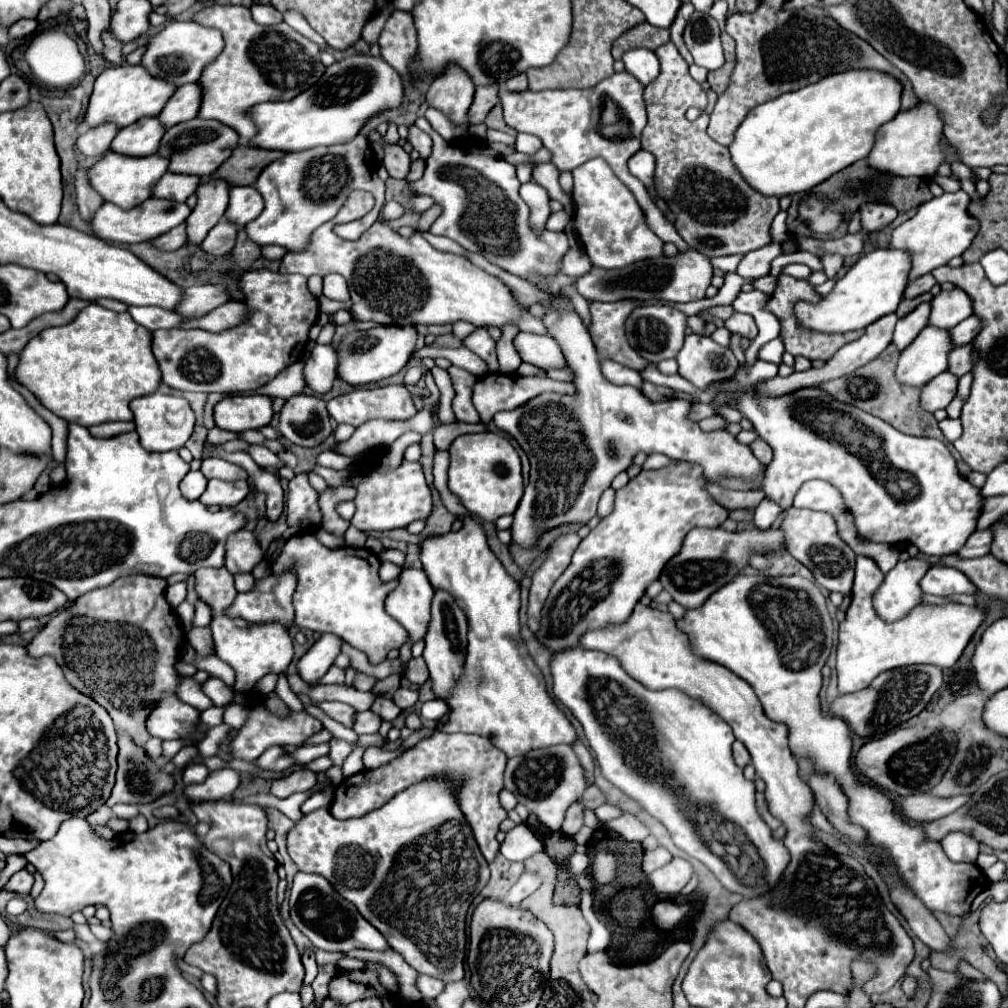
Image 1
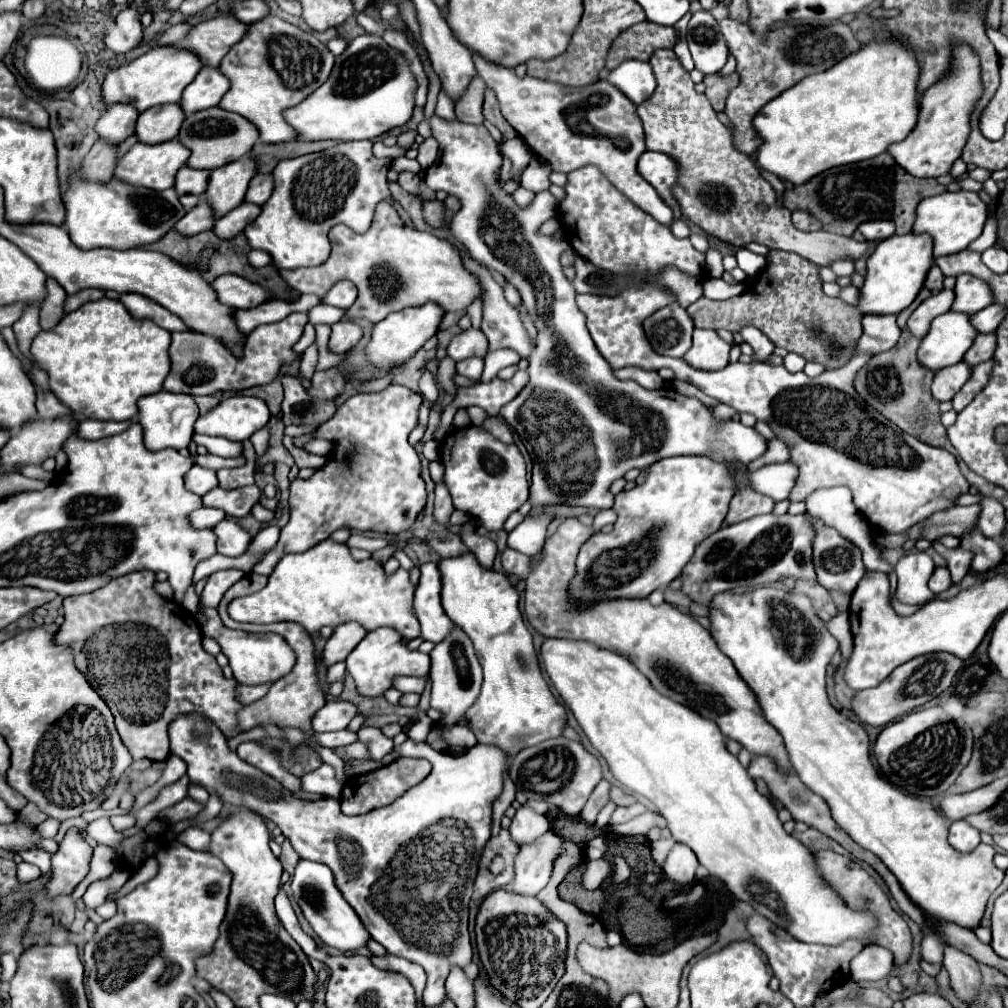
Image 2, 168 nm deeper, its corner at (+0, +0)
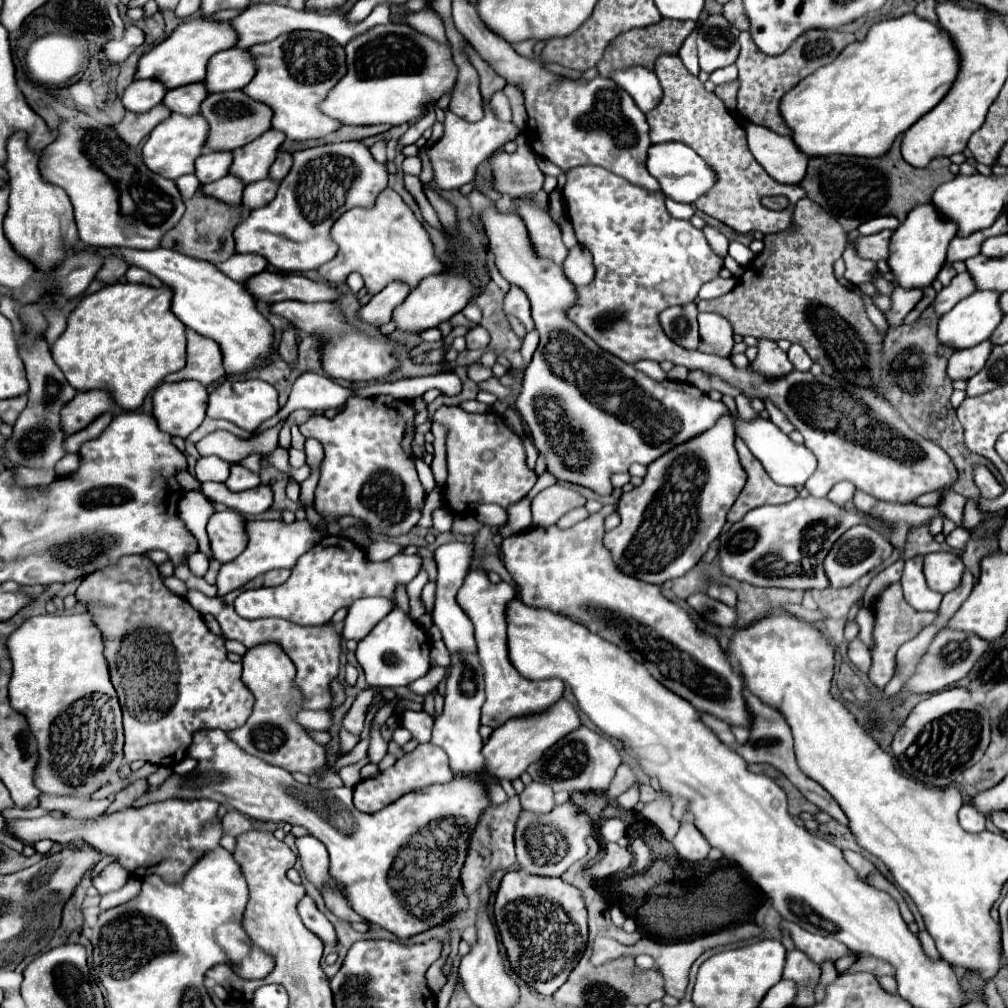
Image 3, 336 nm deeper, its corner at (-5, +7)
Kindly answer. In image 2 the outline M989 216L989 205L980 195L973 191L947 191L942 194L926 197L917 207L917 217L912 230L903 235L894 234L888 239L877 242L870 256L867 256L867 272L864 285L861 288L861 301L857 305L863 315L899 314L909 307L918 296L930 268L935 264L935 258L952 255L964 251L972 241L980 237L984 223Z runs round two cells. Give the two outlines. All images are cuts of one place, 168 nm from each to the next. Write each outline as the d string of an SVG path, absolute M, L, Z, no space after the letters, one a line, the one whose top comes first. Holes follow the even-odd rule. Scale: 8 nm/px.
M947 191L942 194L926 197L917 207L917 217L912 231L928 233L934 241L933 255L935 258L952 255L964 251L972 241L980 237L984 223L989 216L989 205L980 195L973 191Z
M910 230L903 235L894 234L876 244L873 253L867 256L867 272L857 309L863 315L899 314L916 299L930 268L935 264L934 241L928 233Z

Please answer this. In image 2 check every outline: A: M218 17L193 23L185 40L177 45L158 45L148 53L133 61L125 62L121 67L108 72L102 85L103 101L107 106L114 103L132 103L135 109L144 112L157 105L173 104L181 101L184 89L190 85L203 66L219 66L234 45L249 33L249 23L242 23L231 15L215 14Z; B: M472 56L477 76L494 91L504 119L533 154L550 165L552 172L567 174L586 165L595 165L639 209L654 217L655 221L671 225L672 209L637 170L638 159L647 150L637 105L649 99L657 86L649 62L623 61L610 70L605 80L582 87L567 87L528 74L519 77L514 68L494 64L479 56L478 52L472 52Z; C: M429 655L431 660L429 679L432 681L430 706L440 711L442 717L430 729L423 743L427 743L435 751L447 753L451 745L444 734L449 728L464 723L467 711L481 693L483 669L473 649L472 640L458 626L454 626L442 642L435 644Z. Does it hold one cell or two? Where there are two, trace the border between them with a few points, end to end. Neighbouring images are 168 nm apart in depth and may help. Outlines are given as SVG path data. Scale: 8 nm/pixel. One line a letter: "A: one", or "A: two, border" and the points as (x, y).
A: two, border (176, 45), (189, 48), (201, 60), (203, 65)
B: two, border (605, 80), (623, 92), (636, 106)
C: one

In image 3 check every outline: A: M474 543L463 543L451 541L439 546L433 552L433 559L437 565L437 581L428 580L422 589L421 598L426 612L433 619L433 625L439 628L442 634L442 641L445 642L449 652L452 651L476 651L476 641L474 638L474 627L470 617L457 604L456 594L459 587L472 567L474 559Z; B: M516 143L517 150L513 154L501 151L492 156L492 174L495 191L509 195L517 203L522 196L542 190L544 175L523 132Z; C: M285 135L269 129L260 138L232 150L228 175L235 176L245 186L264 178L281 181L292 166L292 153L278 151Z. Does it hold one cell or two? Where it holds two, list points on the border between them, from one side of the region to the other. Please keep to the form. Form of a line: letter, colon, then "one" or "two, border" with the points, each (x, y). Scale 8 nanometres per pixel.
A: two, border (436, 582), (433, 599), (430, 615)
B: one
C: two, border (278, 151), (271, 162), (267, 173), (268, 176)

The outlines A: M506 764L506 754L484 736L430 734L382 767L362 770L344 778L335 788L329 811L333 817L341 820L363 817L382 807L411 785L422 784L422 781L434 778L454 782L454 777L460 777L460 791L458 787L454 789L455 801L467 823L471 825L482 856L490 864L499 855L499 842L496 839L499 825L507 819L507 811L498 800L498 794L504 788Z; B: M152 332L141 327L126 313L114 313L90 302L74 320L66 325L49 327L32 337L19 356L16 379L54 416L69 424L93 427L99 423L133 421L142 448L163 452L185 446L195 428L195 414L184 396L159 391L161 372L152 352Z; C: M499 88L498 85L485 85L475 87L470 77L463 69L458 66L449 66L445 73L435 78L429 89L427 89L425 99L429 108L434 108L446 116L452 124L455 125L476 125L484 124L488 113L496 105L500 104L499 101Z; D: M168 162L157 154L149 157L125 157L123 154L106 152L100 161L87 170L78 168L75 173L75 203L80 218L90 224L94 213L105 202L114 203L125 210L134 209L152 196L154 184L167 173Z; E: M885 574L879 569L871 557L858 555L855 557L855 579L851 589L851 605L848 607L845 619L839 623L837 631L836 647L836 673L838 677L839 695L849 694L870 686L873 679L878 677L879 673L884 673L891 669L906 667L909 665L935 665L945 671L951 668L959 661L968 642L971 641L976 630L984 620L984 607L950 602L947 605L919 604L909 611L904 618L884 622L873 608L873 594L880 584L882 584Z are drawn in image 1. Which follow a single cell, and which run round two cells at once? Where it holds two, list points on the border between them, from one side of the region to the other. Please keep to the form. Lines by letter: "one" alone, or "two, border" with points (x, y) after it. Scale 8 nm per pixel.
A: one
B: two, border (158, 390), (156, 389), (149, 394), (138, 396), (128, 405), (133, 420)
C: two, border (475, 87), (472, 102), (467, 113), (469, 123)
D: two, border (86, 170), (86, 180), (104, 202)
E: one

